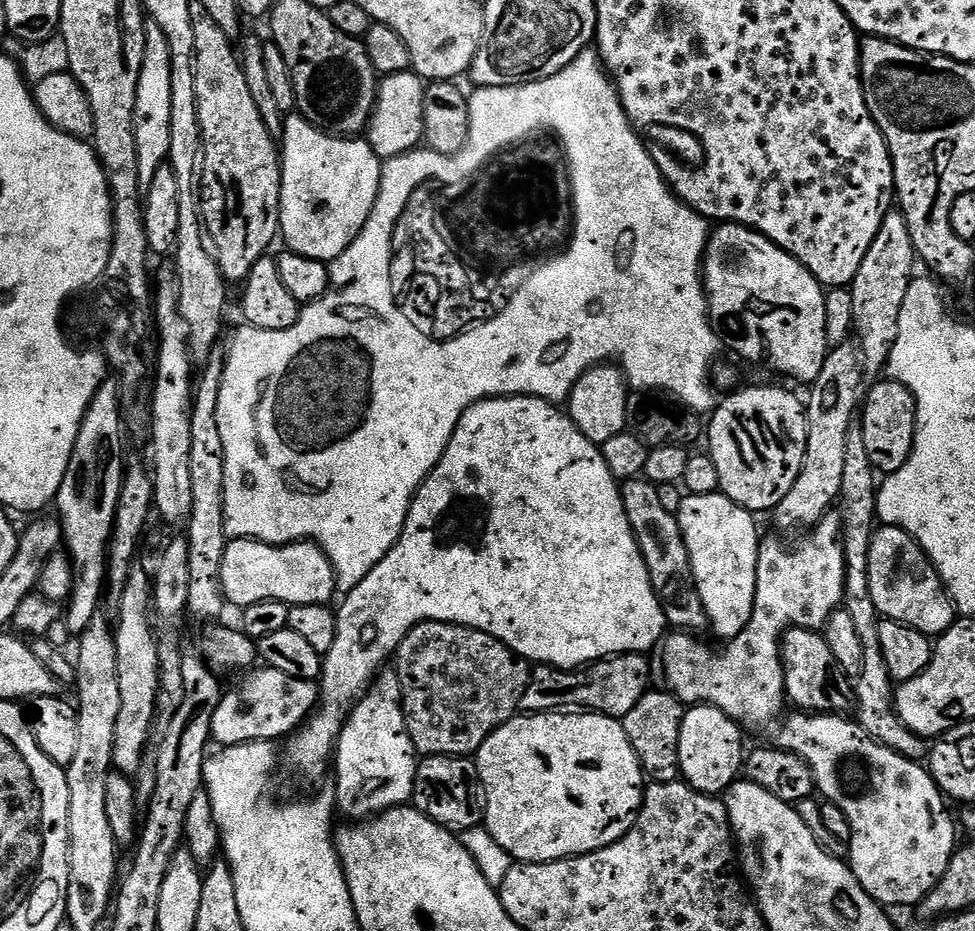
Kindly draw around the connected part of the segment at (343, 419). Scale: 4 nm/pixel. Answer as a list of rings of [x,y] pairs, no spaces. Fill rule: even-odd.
[[[592,50],[582,51],[578,54],[578,58],[574,58],[574,62],[570,62],[570,66],[566,66],[561,72],[554,74],[550,78],[539,80],[533,84],[519,84],[518,86],[510,86],[509,88],[477,87],[475,91],[476,93],[471,93],[468,101],[470,126],[468,127],[468,137],[462,146],[462,150],[458,150],[452,156],[427,150],[413,150],[401,156],[396,156],[392,160],[383,161],[380,170],[380,193],[376,196],[376,204],[372,208],[372,213],[366,222],[366,226],[356,235],[351,246],[349,246],[339,258],[331,261],[328,274],[328,291],[323,292],[322,295],[312,301],[311,304],[306,304],[301,307],[298,322],[294,322],[294,326],[290,326],[286,330],[262,330],[261,328],[253,328],[251,326],[240,326],[240,329],[236,332],[236,337],[232,340],[232,345],[227,345],[226,348],[224,373],[222,374],[222,390],[218,394],[218,430],[222,433],[222,446],[226,446],[224,525],[228,531],[228,535],[233,540],[261,540],[263,544],[295,544],[297,542],[308,541],[319,544],[322,551],[328,556],[329,562],[332,563],[332,569],[336,572],[337,589],[344,594],[347,594],[350,590],[354,590],[354,586],[358,586],[358,582],[362,582],[362,578],[366,578],[366,574],[370,574],[370,570],[374,570],[374,566],[378,566],[378,562],[382,562],[382,558],[386,558],[386,554],[389,550],[396,545],[398,538],[404,532],[404,523],[408,517],[408,511],[412,505],[413,498],[416,496],[416,492],[422,486],[422,482],[425,478],[432,473],[437,462],[442,458],[442,454],[446,450],[446,446],[454,434],[457,422],[460,421],[462,414],[471,404],[477,404],[479,400],[486,400],[494,396],[537,396],[539,400],[564,402],[572,395],[574,386],[583,372],[589,372],[589,370],[595,368],[596,365],[613,360],[618,365],[620,371],[623,372],[625,381],[627,381],[633,389],[663,390],[669,397],[675,398],[679,403],[683,404],[685,408],[692,408],[695,412],[701,414],[711,413],[714,408],[714,399],[712,400],[714,384],[710,377],[713,375],[714,365],[717,363],[717,361],[715,362],[716,355],[719,354],[720,348],[722,349],[722,341],[716,329],[712,327],[712,320],[708,316],[708,297],[704,291],[704,281],[702,279],[704,247],[708,244],[710,224],[704,217],[698,215],[691,206],[683,204],[682,201],[672,193],[667,182],[664,181],[664,176],[658,170],[654,158],[650,158],[650,154],[646,150],[646,146],[643,140],[641,140],[639,132],[637,132],[636,129],[633,128],[632,123],[628,121],[628,115],[624,113],[624,107],[620,105],[620,94],[616,90],[615,83],[606,75],[605,69],[600,63],[599,55]],[[540,124],[548,124],[548,128],[556,128],[556,132],[560,132],[560,136],[564,136],[564,144],[568,144],[568,152],[572,152],[572,176],[576,176],[576,208],[580,208],[580,232],[576,232],[576,244],[572,244],[572,252],[568,252],[568,256],[564,256],[564,260],[556,260],[556,264],[548,264],[548,268],[540,268],[540,272],[536,272],[536,276],[532,276],[532,280],[528,280],[528,284],[524,284],[522,280],[514,278],[514,272],[516,272],[516,268],[520,266],[522,261],[512,252],[512,248],[508,246],[508,244],[510,244],[508,238],[502,236],[502,224],[498,224],[498,220],[496,220],[496,198],[498,198],[498,194],[496,194],[496,182],[498,182],[509,169],[506,166],[506,154],[502,154],[502,152],[498,152],[498,150],[494,150],[494,148],[500,148],[500,144],[508,144],[508,140],[516,140],[516,136],[520,136],[520,132],[528,132],[528,128],[540,128]],[[428,176],[440,176],[440,180],[452,180],[452,182],[450,182],[450,184],[448,184],[448,182],[436,182],[436,184],[430,182],[430,190],[422,190],[420,196],[416,196],[416,198],[412,200],[410,210],[408,210],[408,214],[406,214],[406,222],[412,226],[412,244],[404,244],[404,246],[414,246],[412,250],[418,250],[418,254],[414,254],[414,256],[418,256],[418,266],[422,266],[422,270],[420,270],[422,278],[418,278],[418,280],[414,282],[414,290],[412,290],[412,294],[410,294],[410,298],[408,298],[406,312],[408,312],[408,316],[410,316],[410,320],[412,320],[414,324],[420,324],[420,328],[422,328],[422,330],[428,330],[430,336],[440,338],[440,348],[436,348],[436,344],[428,344],[428,340],[424,340],[424,336],[420,336],[420,332],[416,332],[416,328],[412,328],[412,324],[408,324],[408,320],[404,320],[404,316],[400,316],[400,312],[396,312],[396,308],[402,308],[402,292],[410,286],[410,270],[408,270],[408,268],[402,268],[402,264],[394,264],[394,260],[388,258],[388,236],[392,236],[392,220],[396,220],[396,216],[400,216],[400,208],[404,208],[404,200],[408,200],[408,192],[412,192],[412,188],[416,188],[416,184],[420,184],[420,180],[428,180]],[[426,274],[440,274],[444,280],[452,280],[452,282],[456,282],[456,284],[462,284],[462,286],[464,286],[466,290],[470,290],[472,294],[480,294],[486,302],[506,302],[508,312],[504,312],[504,316],[500,316],[500,320],[492,320],[492,324],[488,324],[488,328],[486,328],[484,322],[482,322],[482,318],[472,310],[472,306],[470,306],[468,302],[464,302],[462,298],[450,296],[448,292],[440,290],[432,278],[426,278]],[[436,298],[442,300],[442,302],[446,302],[446,304],[450,304],[450,306],[456,306],[456,308],[474,324],[474,330],[476,330],[476,350],[472,350],[472,352],[468,352],[468,354],[464,356],[464,352],[468,350],[466,334],[464,334],[464,330],[462,330],[458,318],[456,318],[454,314],[450,314],[446,308],[438,306],[438,304],[436,304],[436,328],[434,328],[434,300],[436,300]]]

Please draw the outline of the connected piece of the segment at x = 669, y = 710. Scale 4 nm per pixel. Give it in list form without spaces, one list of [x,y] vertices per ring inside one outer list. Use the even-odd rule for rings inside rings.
[[[649,690],[642,698],[638,698],[638,706],[634,706],[634,710],[630,710],[630,714],[623,716],[622,723],[626,730],[626,738],[630,738],[630,746],[634,746],[634,754],[638,754],[638,762],[644,768],[645,777],[649,781],[671,784],[681,779],[678,738],[682,734],[685,711],[686,706],[674,693],[667,690],[661,690],[661,692]]]

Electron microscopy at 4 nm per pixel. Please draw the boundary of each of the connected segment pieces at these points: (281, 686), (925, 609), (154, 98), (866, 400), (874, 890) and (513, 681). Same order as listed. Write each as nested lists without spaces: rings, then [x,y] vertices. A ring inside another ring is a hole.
[[[267,666],[253,667],[240,679],[244,678],[221,695],[218,710],[214,710],[212,740],[217,745],[245,744],[248,740],[280,742],[283,736],[291,737],[317,711],[320,689],[315,680],[290,678],[290,674]]]
[[[880,526],[873,531],[870,542],[870,598],[874,598],[876,611],[883,619],[896,620],[929,638],[939,638],[958,619],[956,606],[944,589],[938,570],[922,550],[920,543],[901,528]]]
[[[145,23],[142,70],[138,74],[138,94],[134,98],[134,146],[138,146],[137,172],[140,187],[144,190],[150,186],[155,171],[165,167],[170,154],[171,73],[172,55],[166,34],[162,34],[156,24]]]
[[[895,378],[875,381],[872,389],[867,389],[862,400],[862,415],[858,423],[862,430],[862,438],[866,438],[866,454],[870,454],[870,462],[877,473],[887,474],[902,470],[906,466],[906,458],[910,458],[910,450],[914,446],[916,433],[916,399],[905,384]]]
[[[804,710],[793,713],[792,717],[789,715],[779,725],[780,733],[777,734],[775,743],[787,752],[801,756],[812,768],[816,792],[827,803],[838,806],[842,814],[846,814],[846,822],[852,835],[846,841],[846,860],[856,875],[856,881],[881,906],[919,905],[921,900],[928,897],[942,874],[946,874],[946,866],[950,866],[958,847],[956,824],[948,813],[949,801],[940,791],[931,771],[923,763],[879,744],[859,722],[847,715],[809,714]]]
[[[428,620],[414,626],[394,653],[394,670],[404,699],[404,717],[417,753],[425,756],[471,757],[498,726],[521,711],[522,694],[532,680],[529,661],[510,651],[498,638],[461,624]]]

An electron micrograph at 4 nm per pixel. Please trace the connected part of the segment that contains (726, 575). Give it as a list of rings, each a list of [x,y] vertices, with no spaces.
[[[711,492],[701,496],[685,495],[678,519],[711,631],[716,631],[721,636],[721,641],[724,642],[738,638],[738,634],[746,630],[746,622],[750,622],[750,614],[754,610],[756,563],[762,539],[761,533],[756,533],[757,517],[748,509],[743,508],[741,504],[736,504],[730,497],[720,492]]]

